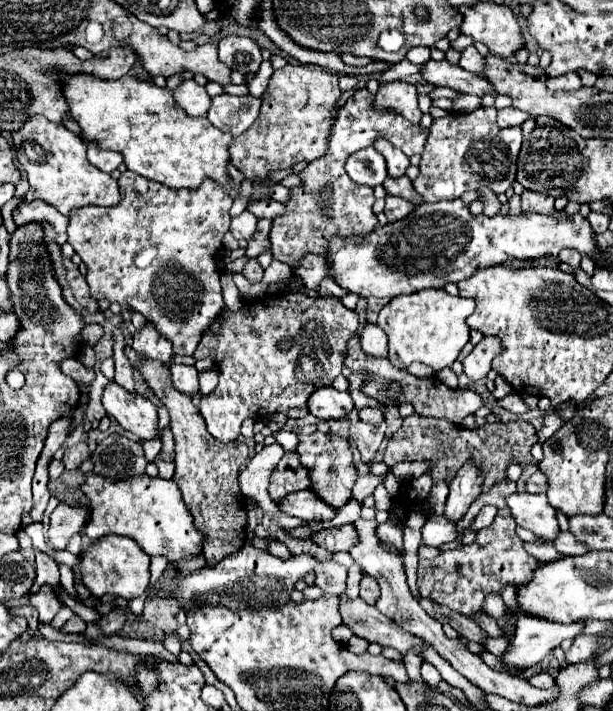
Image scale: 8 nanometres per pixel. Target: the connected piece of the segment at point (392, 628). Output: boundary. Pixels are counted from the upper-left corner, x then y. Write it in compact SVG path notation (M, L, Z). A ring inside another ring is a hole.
M342 593L340 613L342 613L342 623L348 625L354 635L364 637L370 643L378 643L382 647L394 647L400 653L406 653L408 649L414 647L422 655L422 645L424 645L422 639L406 633L402 627L398 627L394 621L382 615L376 607L364 603L360 597L350 601Z

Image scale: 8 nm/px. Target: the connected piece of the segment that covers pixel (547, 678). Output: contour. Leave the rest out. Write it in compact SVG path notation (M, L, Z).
M546 672L538 673L537 675L534 675L534 677L530 677L528 681L530 681L534 687L540 689L548 689L555 684L555 679Z

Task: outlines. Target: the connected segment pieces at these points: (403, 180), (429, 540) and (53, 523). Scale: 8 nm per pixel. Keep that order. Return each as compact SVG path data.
M404 175L404 177L398 177L398 179L392 179L388 177L384 183L382 183L388 191L388 195L396 195L396 197L402 197L414 205L420 205L422 203L422 197L418 197L418 193L414 193L414 185L412 181Z
M430 515L422 527L422 545L440 547L456 539L456 523L448 521L444 515Z
M60 503L50 515L50 545L54 549L66 549L70 537L78 533L88 521L86 507L70 507Z

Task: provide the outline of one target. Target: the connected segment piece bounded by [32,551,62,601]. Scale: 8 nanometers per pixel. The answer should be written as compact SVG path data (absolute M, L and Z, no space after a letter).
M36 551L36 581L34 581L34 587L32 587L32 593L38 593L38 589L42 585L50 585L56 593L56 597L62 601L62 585L60 585L60 573L58 573L58 563L48 557L46 553L42 551Z

